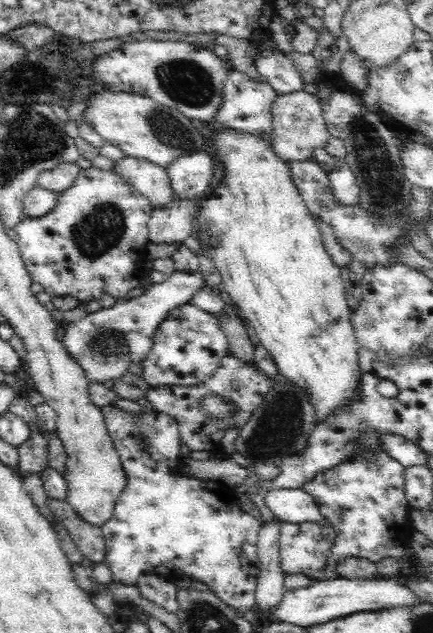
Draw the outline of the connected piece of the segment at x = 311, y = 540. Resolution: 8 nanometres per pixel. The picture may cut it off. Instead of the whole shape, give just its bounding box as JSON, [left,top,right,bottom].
[278,454,415,581]

